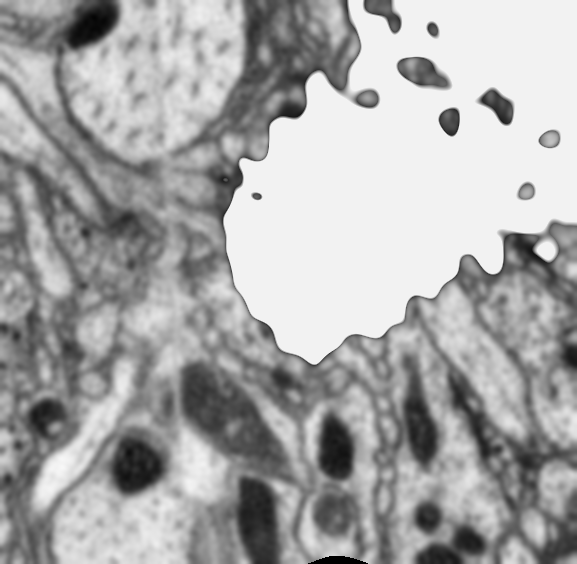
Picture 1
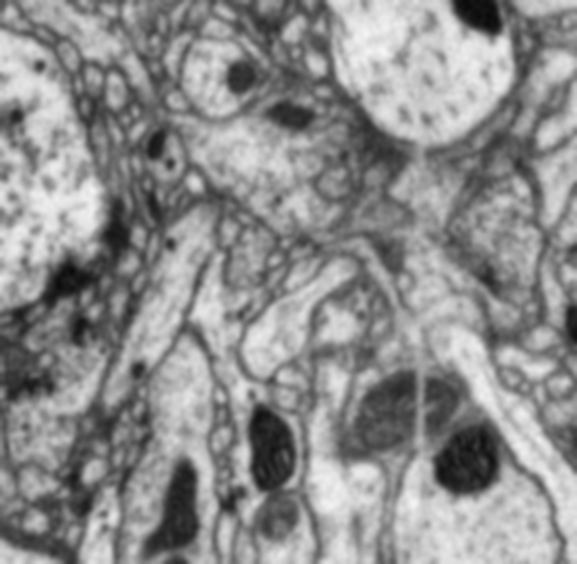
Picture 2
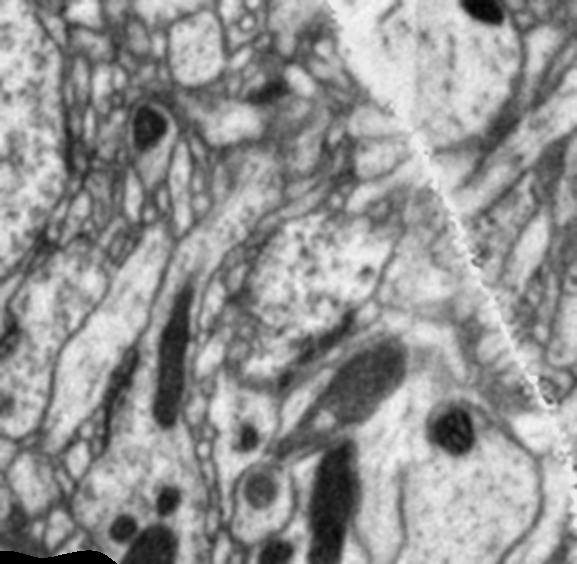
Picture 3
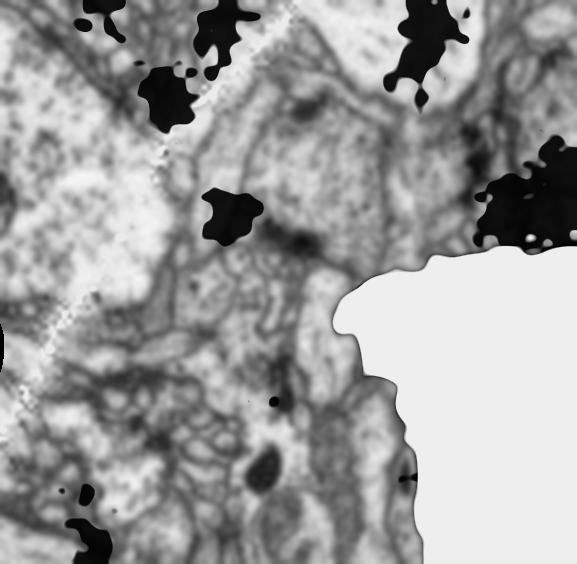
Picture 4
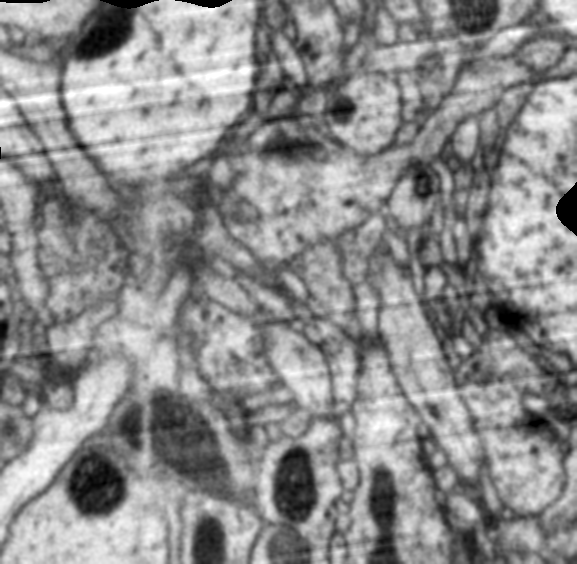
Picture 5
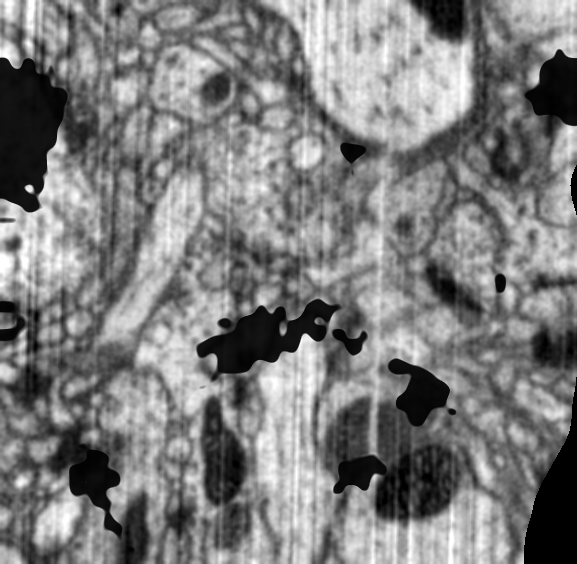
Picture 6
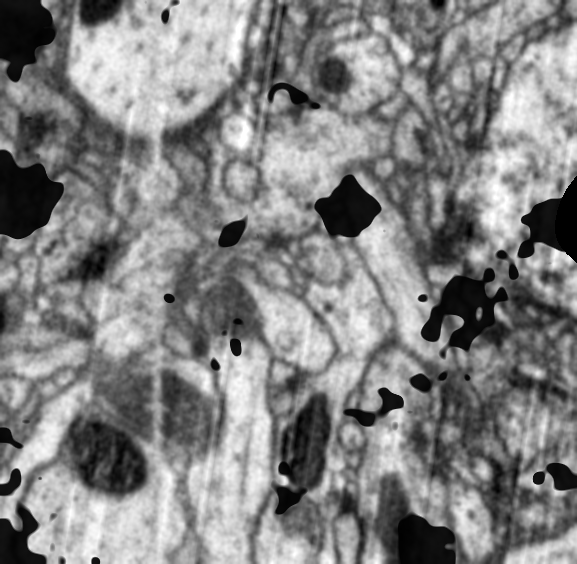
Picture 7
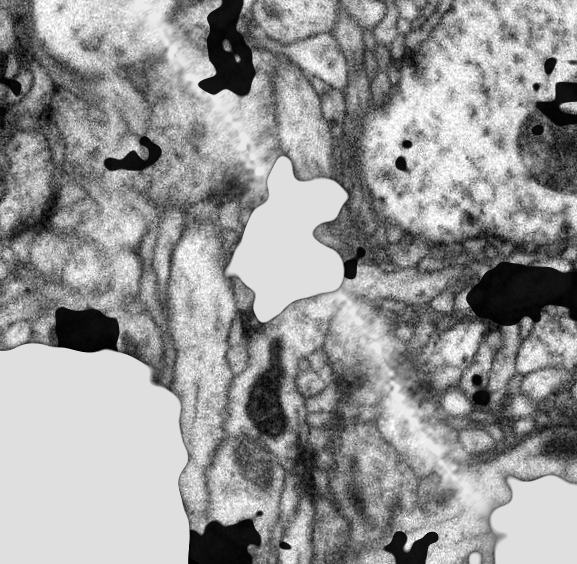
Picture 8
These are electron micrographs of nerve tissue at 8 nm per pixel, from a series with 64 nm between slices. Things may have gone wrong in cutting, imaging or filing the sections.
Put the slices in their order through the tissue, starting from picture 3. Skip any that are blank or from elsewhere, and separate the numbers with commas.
3, 1, 5, 2, 7, 6, 8, 4

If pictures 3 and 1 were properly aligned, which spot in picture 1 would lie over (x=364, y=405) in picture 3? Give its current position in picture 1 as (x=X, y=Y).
(x=226, y=438)

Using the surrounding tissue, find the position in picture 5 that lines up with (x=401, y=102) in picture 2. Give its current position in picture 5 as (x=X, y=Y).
(x=179, y=126)

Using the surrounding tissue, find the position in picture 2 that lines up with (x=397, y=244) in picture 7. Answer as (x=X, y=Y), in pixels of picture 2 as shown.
(x=179, y=244)

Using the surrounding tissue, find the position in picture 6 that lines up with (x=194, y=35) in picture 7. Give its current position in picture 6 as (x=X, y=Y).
(x=355, y=58)

